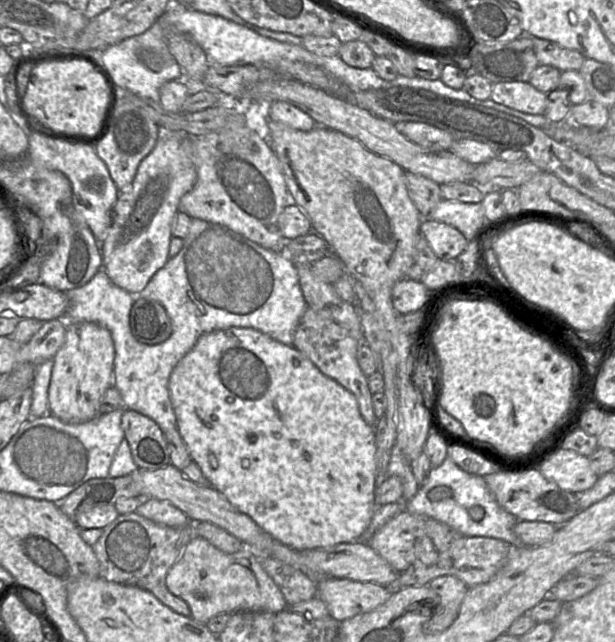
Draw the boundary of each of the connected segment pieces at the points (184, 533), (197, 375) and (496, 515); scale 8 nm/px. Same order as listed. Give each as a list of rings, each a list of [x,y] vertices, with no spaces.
[[[134,512],[119,515],[103,530],[101,537],[92,546],[99,561],[100,577],[109,582],[147,590],[174,612],[191,616],[188,604],[168,590],[166,575],[181,556],[185,546],[194,537],[192,523],[184,527],[168,527]]]
[[[232,327],[203,334],[198,338],[193,348],[178,362],[178,364],[173,369],[169,378],[168,388],[171,403],[176,416],[177,430],[179,431],[180,436],[187,446],[192,461],[195,461],[196,464],[200,467],[203,475],[210,482],[211,487],[222,493],[233,506],[235,506],[240,512],[248,515],[262,530],[272,536],[275,540],[296,551],[303,551],[308,549],[333,546],[340,543],[356,542],[356,540],[368,528],[374,515],[375,509],[378,507],[378,505],[376,505],[375,499],[376,443],[374,427],[367,424],[363,419],[356,397],[337,381],[324,375],[309,358],[297,350],[293,345],[283,344],[271,338],[267,334],[252,328]]]
[[[449,456],[440,466],[431,468],[417,493],[404,503],[404,509],[441,521],[463,536],[491,537],[513,546],[526,546],[514,532],[517,521],[524,520],[517,520],[496,501],[484,476],[464,471]]]

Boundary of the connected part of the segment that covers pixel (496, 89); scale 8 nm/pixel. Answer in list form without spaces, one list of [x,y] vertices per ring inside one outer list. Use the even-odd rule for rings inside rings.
[[[521,81],[492,83],[490,99],[533,115],[543,115],[547,106],[547,94]]]

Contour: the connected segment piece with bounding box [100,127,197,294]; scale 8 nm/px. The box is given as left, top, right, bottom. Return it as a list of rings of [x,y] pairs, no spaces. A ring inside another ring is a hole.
[[[159,127],[159,137],[153,150],[139,164],[129,191],[121,191],[113,206],[113,218],[106,239],[100,244],[102,269],[117,287],[138,294],[153,275],[168,261],[172,238],[172,221],[179,211],[179,202],[188,193],[197,179],[195,164],[192,160],[192,137],[186,132],[171,131]]]

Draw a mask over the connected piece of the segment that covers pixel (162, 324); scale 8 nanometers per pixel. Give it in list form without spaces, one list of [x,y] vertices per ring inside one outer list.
[[[140,297],[130,309],[129,325],[135,339],[147,345],[166,341],[172,334],[165,308],[157,301]]]

